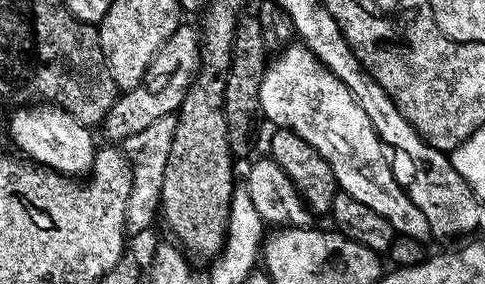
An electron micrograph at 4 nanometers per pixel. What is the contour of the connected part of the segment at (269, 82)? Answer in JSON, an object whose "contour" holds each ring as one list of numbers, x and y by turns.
{"contour":[[287,44,268,61,267,71,261,80,261,114,272,122,272,127,291,130,305,140,333,168,338,189,344,194,369,204,373,212,385,216,396,234,413,236,425,244,432,241,429,220,421,208,411,202,406,189,395,179,387,163,388,151,377,136,365,108,315,59,302,44]]}

